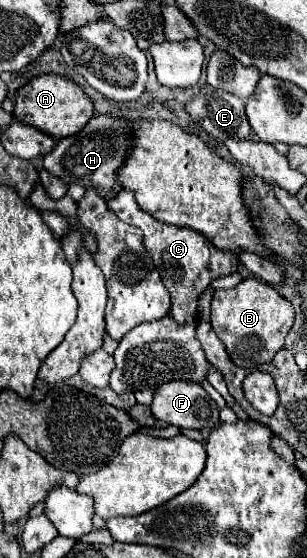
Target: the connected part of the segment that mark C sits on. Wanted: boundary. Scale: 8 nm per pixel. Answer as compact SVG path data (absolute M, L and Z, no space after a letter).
M121 191L115 199L109 201L109 209L115 211L115 215L121 221L135 225L143 231L143 243L155 261L155 267L161 275L163 285L167 287L167 291L171 295L171 311L169 313L177 323L195 323L197 321L197 299L199 299L199 295L215 279L237 273L239 261L237 261L235 253L217 249L211 241L207 241L207 237L203 237L201 233L197 233L193 229L171 227L171 225L157 221L147 211L139 209L133 193Z

